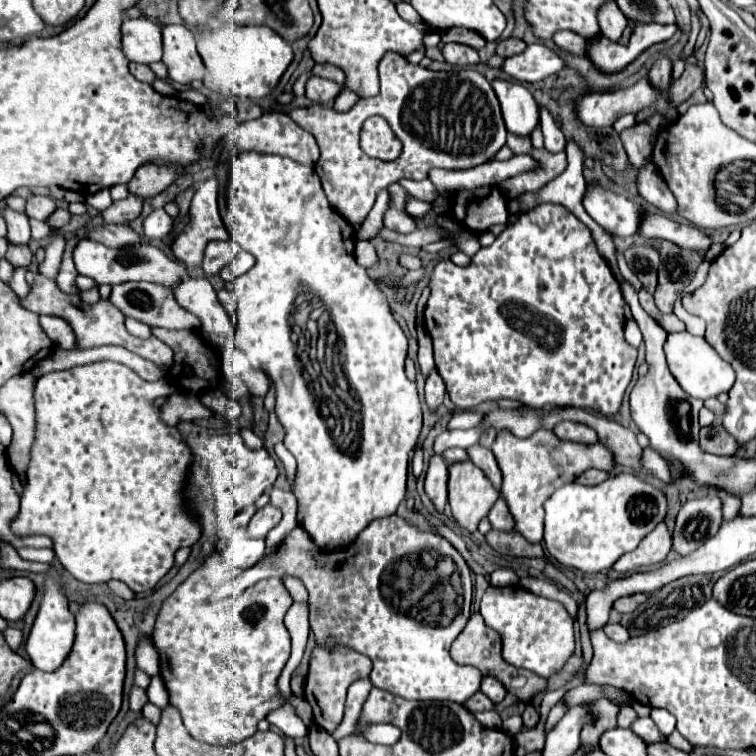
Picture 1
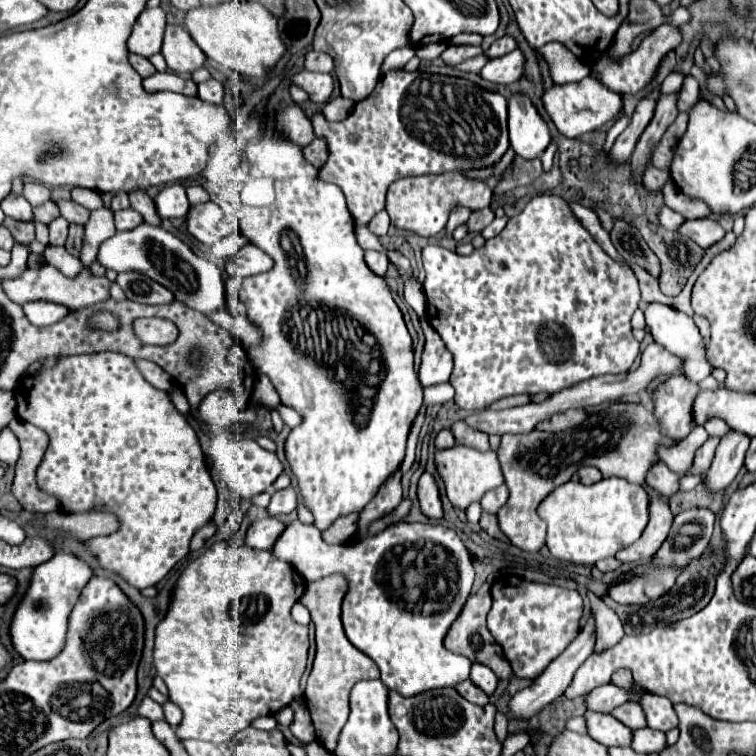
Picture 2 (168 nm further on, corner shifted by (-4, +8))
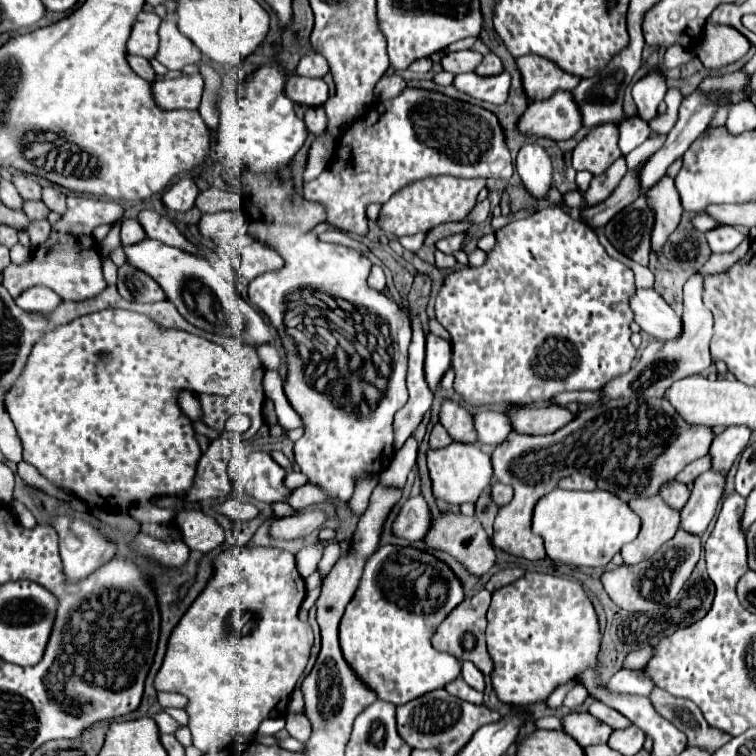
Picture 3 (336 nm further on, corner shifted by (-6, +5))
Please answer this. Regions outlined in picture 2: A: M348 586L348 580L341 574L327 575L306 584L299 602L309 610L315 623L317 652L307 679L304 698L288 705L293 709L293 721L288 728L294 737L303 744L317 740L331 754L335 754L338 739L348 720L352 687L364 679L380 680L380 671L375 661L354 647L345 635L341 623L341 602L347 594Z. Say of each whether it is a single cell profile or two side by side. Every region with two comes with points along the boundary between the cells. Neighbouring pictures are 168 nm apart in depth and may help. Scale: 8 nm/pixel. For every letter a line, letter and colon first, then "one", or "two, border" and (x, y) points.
A: two, border (303, 699), (313, 723), (316, 739)

